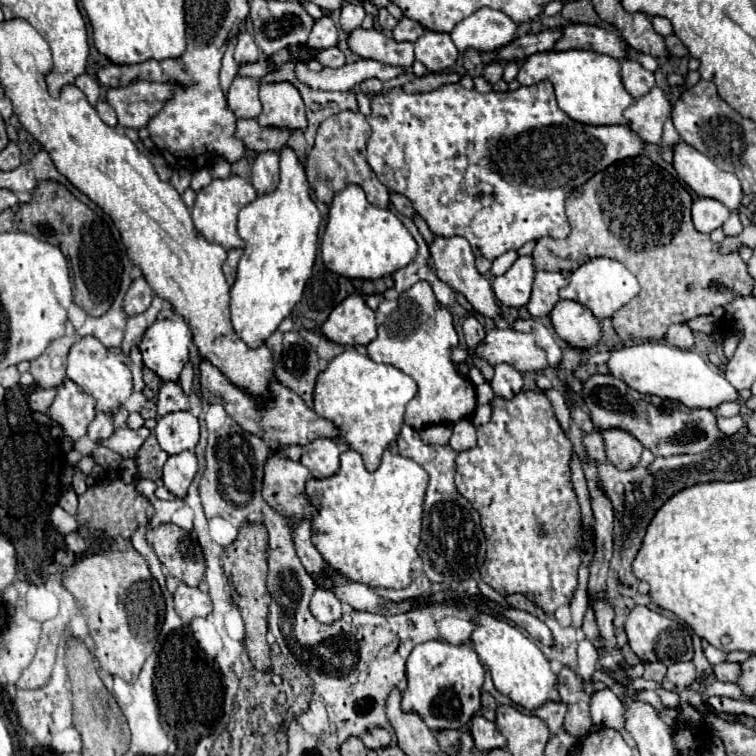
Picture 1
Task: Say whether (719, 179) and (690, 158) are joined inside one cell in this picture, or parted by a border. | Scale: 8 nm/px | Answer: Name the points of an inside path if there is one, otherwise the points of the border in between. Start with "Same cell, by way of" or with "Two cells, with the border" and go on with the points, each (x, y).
Same cell, by way of (708, 173)

